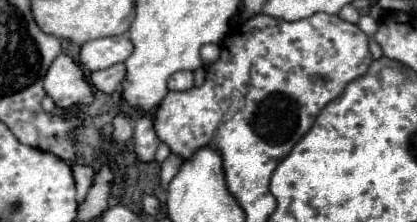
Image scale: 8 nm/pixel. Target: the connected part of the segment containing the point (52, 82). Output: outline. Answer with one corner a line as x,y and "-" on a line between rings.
59,55
51,63
45,75
45,91
61,109
69,109
75,103
93,101
91,85
85,81
81,67
69,55

